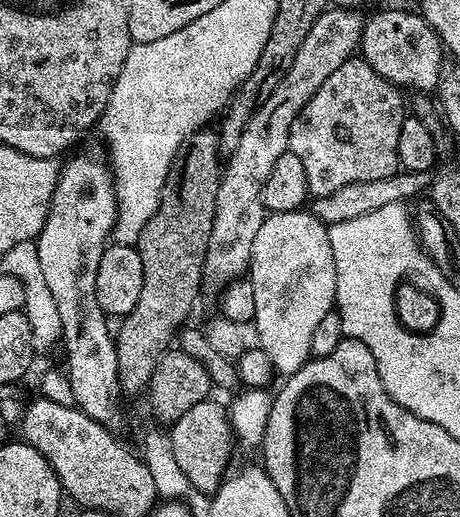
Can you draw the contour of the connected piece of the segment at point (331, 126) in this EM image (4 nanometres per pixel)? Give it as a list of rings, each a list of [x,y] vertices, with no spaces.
[[[355,55],[351,60],[341,63],[321,87],[305,103],[299,117],[289,131],[288,150],[301,159],[307,176],[307,192],[312,198],[327,196],[346,184],[361,183],[365,180],[385,179],[400,172],[397,155],[397,135],[401,135],[401,123],[405,116],[403,110],[404,94],[396,86],[389,84],[362,57]]]

